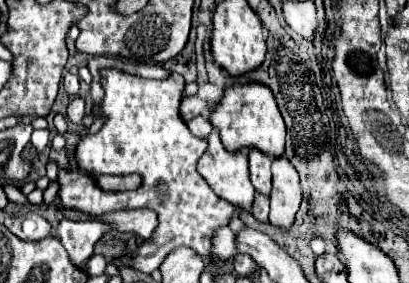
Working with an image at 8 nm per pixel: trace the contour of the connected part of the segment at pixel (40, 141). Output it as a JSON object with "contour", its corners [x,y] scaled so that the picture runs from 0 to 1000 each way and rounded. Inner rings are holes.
{"contour":[[[88,456],[88,463],[78,470],[78,512],[83,512],[93,534],[103,534],[103,527],[117,512],[117,498],[122,498],[122,463],[117,463],[117,456]]]}

